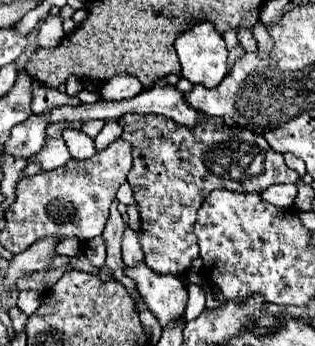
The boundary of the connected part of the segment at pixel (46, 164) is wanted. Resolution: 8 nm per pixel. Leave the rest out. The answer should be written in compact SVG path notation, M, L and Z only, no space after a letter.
M46 136L42 150L38 154L30 156L28 162L36 162L42 168L42 172L46 172L46 170L54 170L54 168L64 166L70 159L71 155L66 148L66 142L61 137L48 138Z

